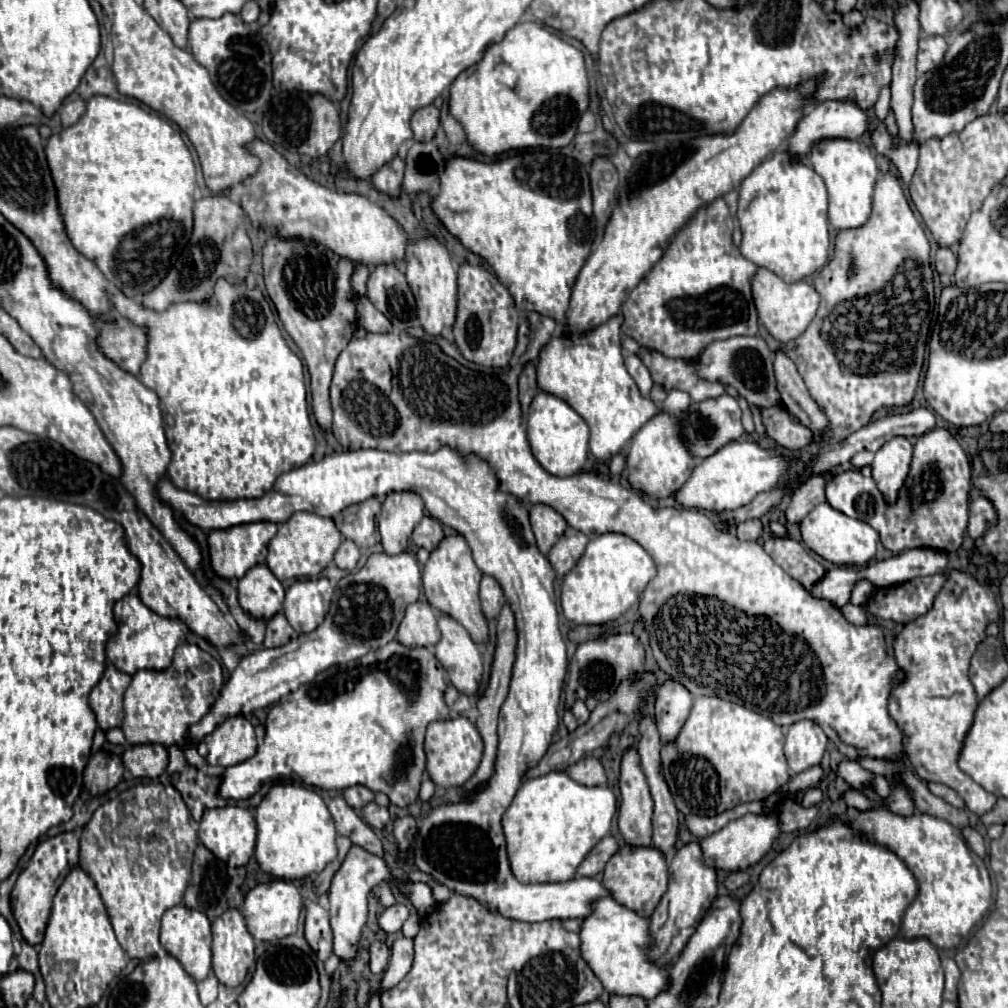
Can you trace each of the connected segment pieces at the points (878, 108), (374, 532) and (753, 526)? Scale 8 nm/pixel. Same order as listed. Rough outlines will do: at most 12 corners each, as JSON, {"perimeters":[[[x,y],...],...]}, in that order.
{"perimeters":[[[889,86],[882,88],[875,104],[875,114],[881,121],[890,109]],[[368,498],[344,512],[344,538],[360,548],[380,542],[380,502]],[[760,520],[738,524],[736,536],[740,540],[758,540],[762,534]]]}

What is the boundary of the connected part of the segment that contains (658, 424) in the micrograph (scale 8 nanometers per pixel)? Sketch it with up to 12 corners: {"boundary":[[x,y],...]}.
{"boundary":[[670,390],[626,452],[628,484],[674,496],[694,458],[678,434],[690,394]]}

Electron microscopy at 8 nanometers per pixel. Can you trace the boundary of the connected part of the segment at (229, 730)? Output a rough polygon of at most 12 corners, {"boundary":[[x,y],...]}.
{"boundary":[[232,716],[198,744],[212,766],[256,754],[250,720]]}

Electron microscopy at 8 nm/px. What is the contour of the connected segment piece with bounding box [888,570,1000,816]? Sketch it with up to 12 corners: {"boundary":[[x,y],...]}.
{"boundary":[[950,570],[892,644],[888,712],[922,780],[976,816],[996,796],[956,758],[978,706],[968,678],[1000,610]]}

